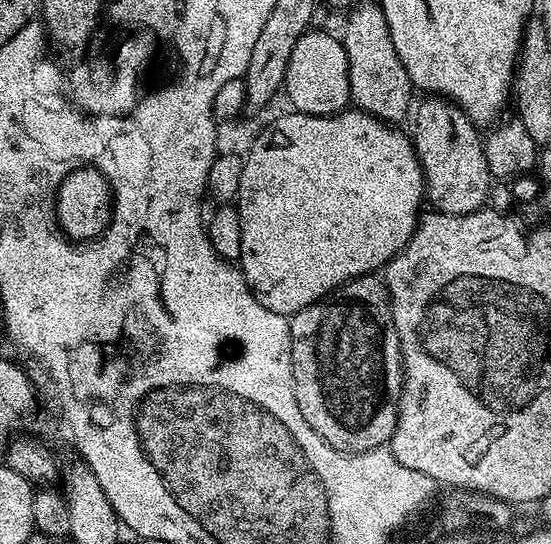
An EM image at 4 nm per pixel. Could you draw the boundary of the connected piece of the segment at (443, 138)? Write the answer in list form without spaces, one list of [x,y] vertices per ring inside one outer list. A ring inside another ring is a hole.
[[[443,96],[425,99],[414,110],[414,145],[420,166],[424,169],[427,201],[432,201],[436,205],[433,207],[442,214],[475,214],[485,209],[494,185],[493,176],[487,168],[481,131],[455,102],[449,102]]]

